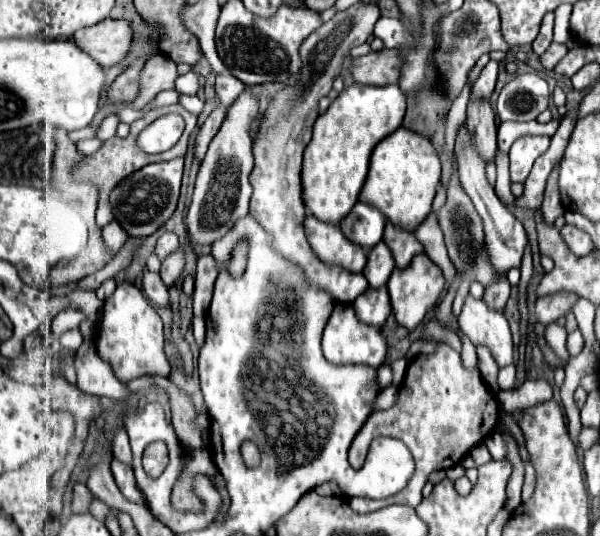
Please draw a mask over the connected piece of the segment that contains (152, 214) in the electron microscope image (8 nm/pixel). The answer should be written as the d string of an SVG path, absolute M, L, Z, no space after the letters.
M173 158L167 162L147 164L145 168L133 172L125 178L113 192L111 192L111 206L115 220L127 230L133 238L147 238L157 232L175 212L179 188L181 188L181 174L183 174L183 158Z

